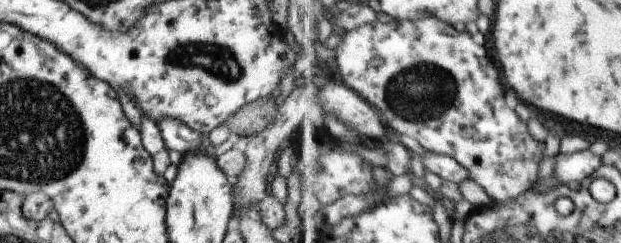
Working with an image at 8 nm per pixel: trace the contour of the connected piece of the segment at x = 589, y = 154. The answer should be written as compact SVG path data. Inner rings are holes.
M592 150L563 154L559 153L554 160L553 175L564 185L570 182L580 184L594 175L594 172L603 166L603 156L594 154Z

